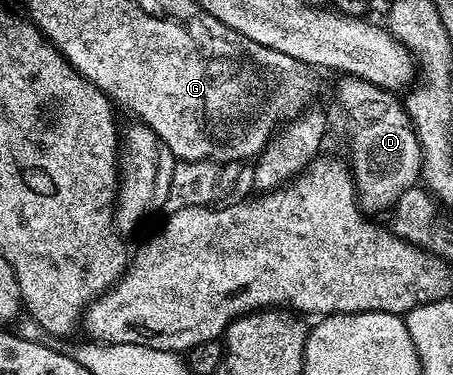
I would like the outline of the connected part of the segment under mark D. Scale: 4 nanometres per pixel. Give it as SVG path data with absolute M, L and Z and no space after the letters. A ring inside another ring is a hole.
M344 76L340 79L340 87L336 94L340 97L340 106L348 117L348 134L352 137L352 185L356 187L356 201L361 210L388 210L415 182L419 183L424 168L424 149L420 146L420 137L408 115L405 103L400 102L391 90L383 90L381 86L367 82L362 78Z

